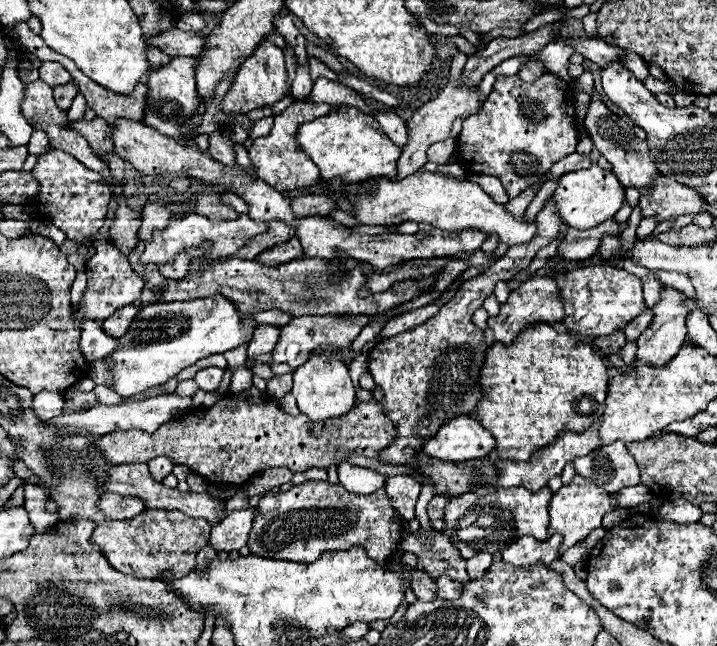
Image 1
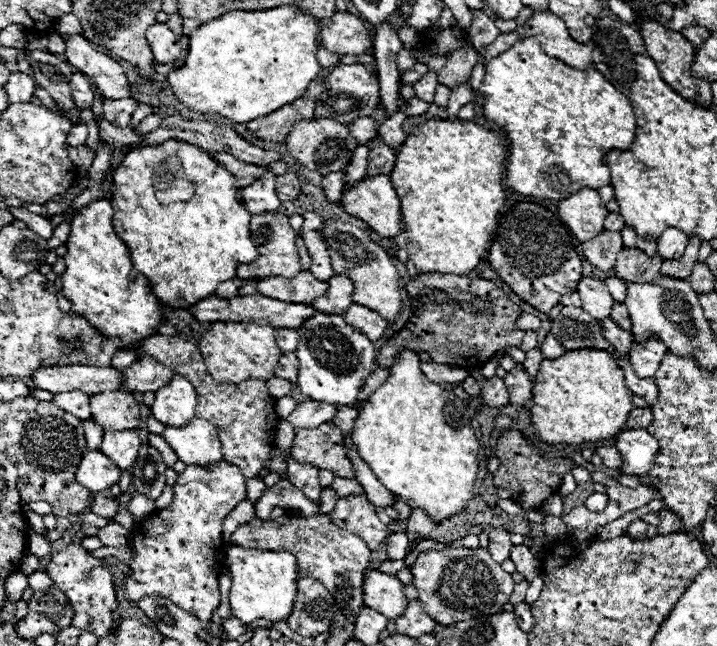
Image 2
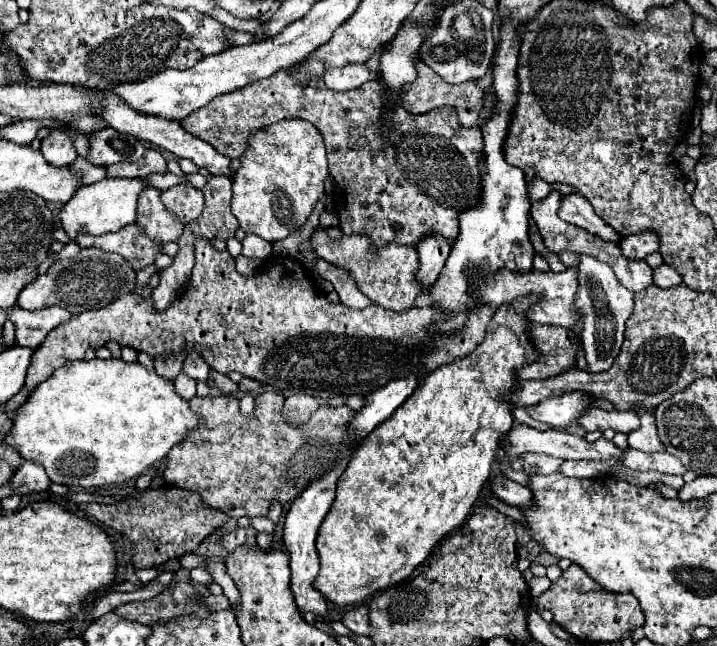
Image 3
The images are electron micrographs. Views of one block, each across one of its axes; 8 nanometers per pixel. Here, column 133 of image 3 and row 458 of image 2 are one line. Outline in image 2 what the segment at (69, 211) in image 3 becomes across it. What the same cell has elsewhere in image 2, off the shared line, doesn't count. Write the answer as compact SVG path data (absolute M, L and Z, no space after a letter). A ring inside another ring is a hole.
M192 418L182 428L166 428L162 436L186 466L198 464L200 468L208 468L224 460L218 430L204 418Z

